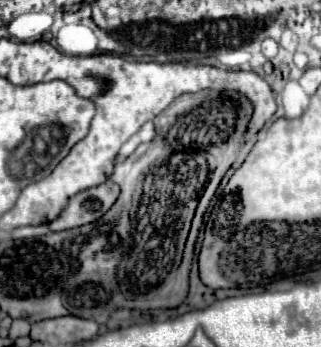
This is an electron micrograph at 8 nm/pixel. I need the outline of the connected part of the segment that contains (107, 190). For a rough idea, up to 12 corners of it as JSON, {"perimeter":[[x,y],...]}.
{"perimeter":[[108,179],[74,195],[50,223],[64,231],[98,221],[118,199]]}

